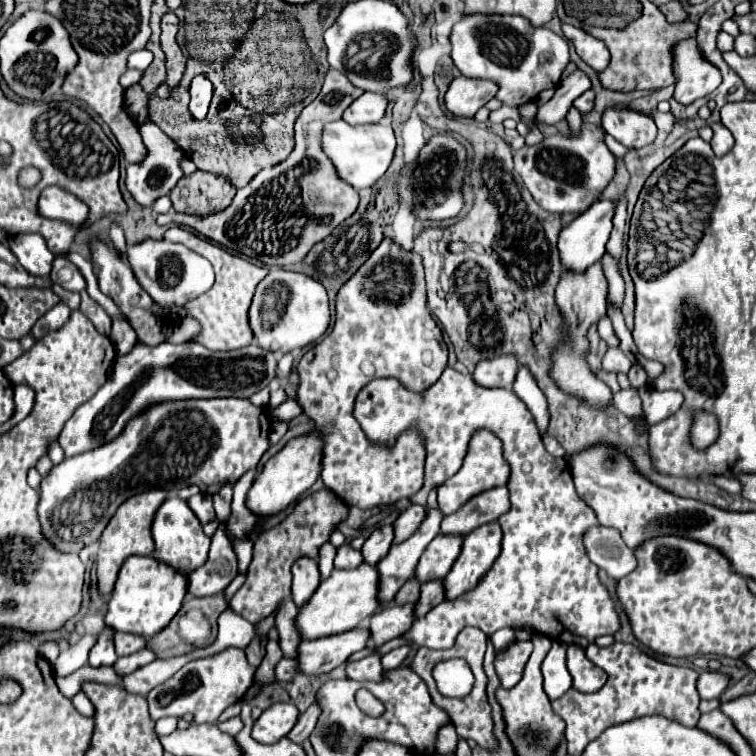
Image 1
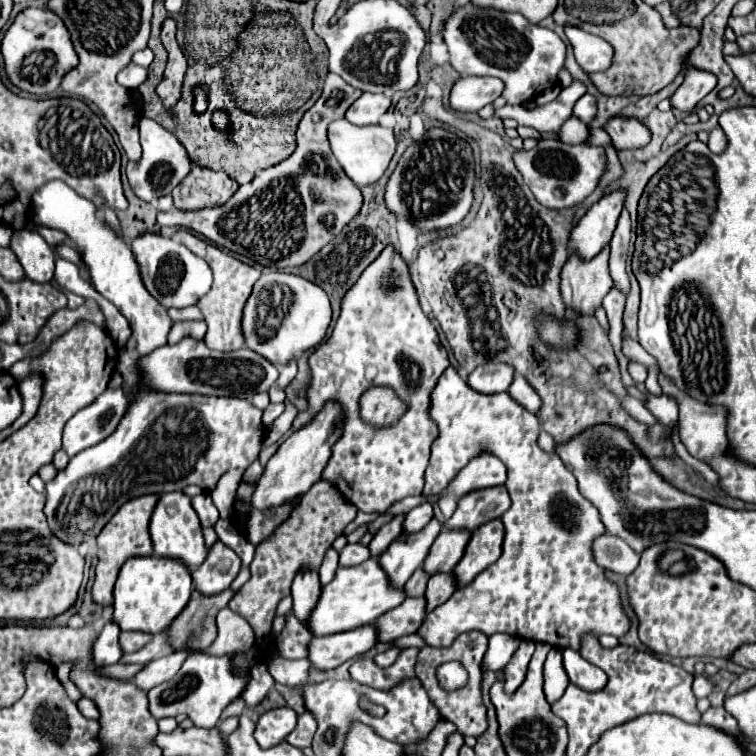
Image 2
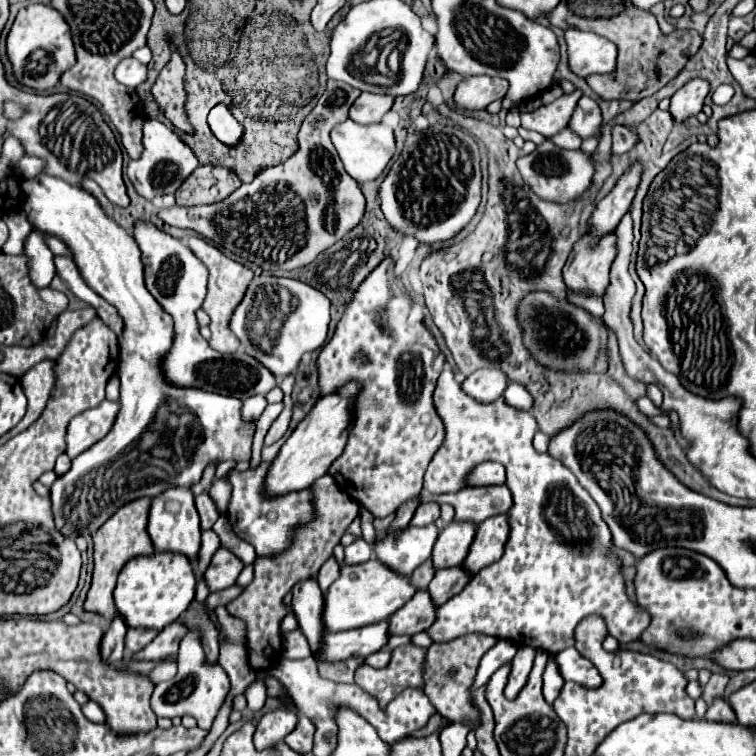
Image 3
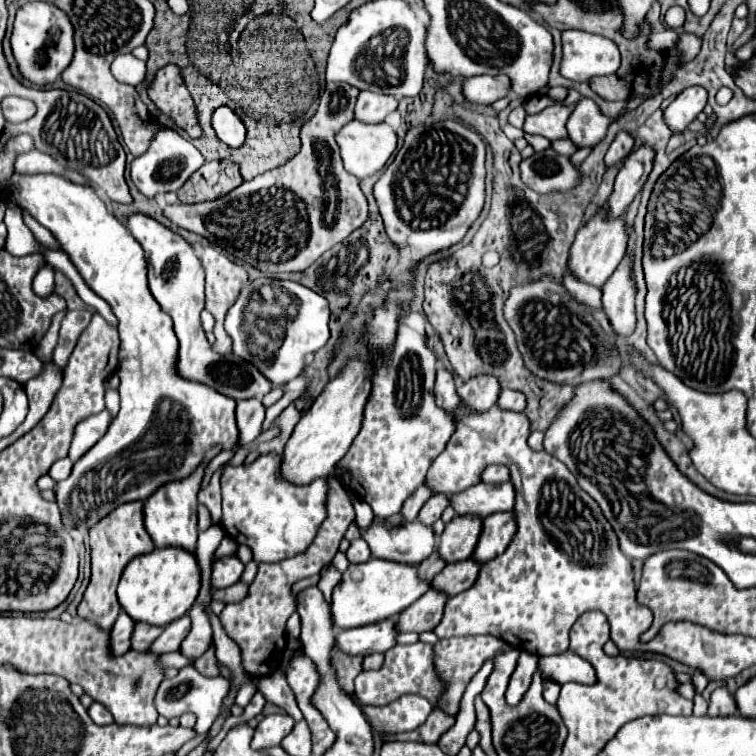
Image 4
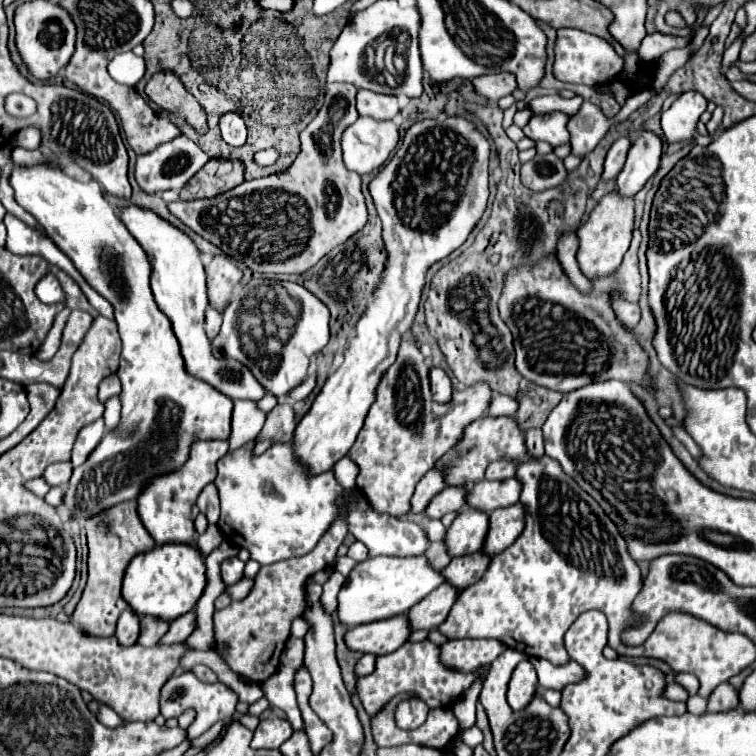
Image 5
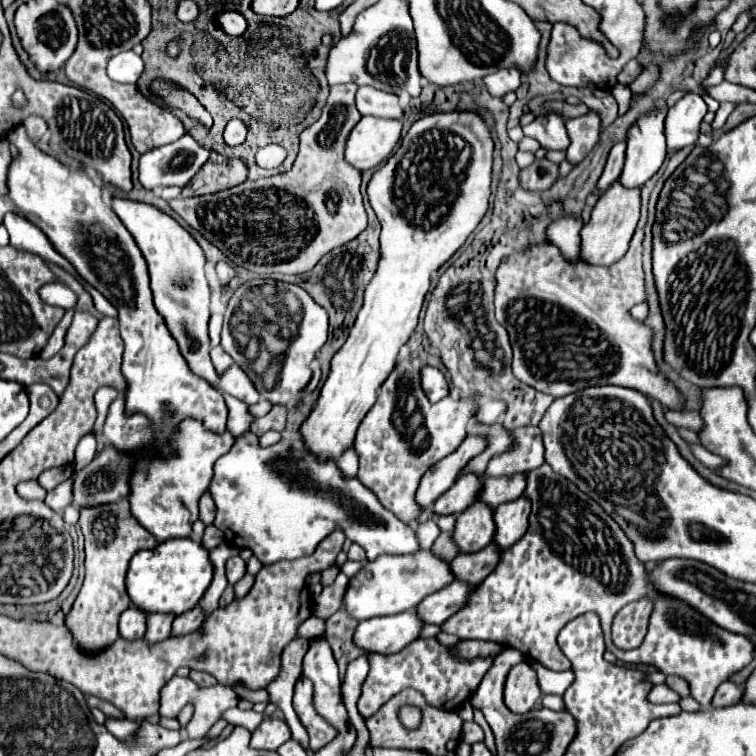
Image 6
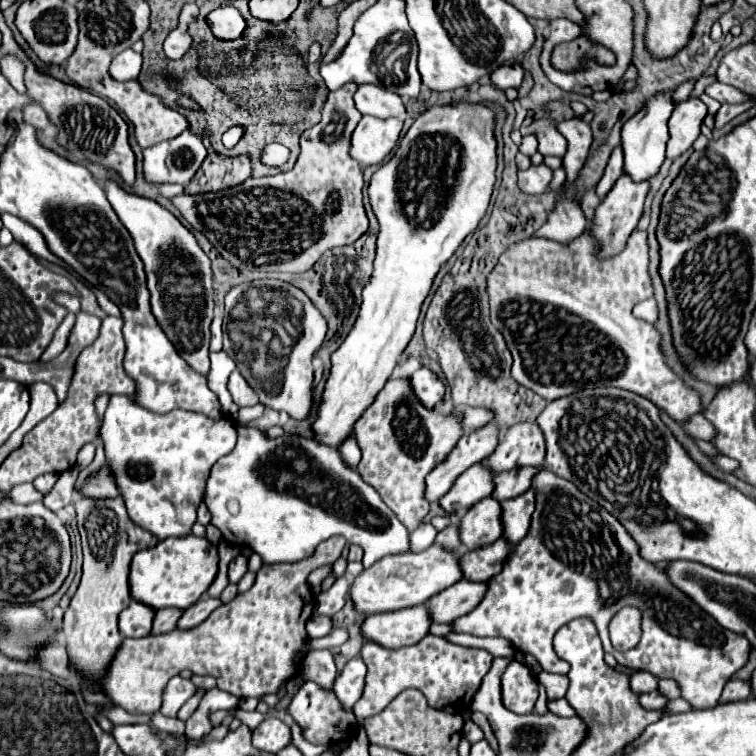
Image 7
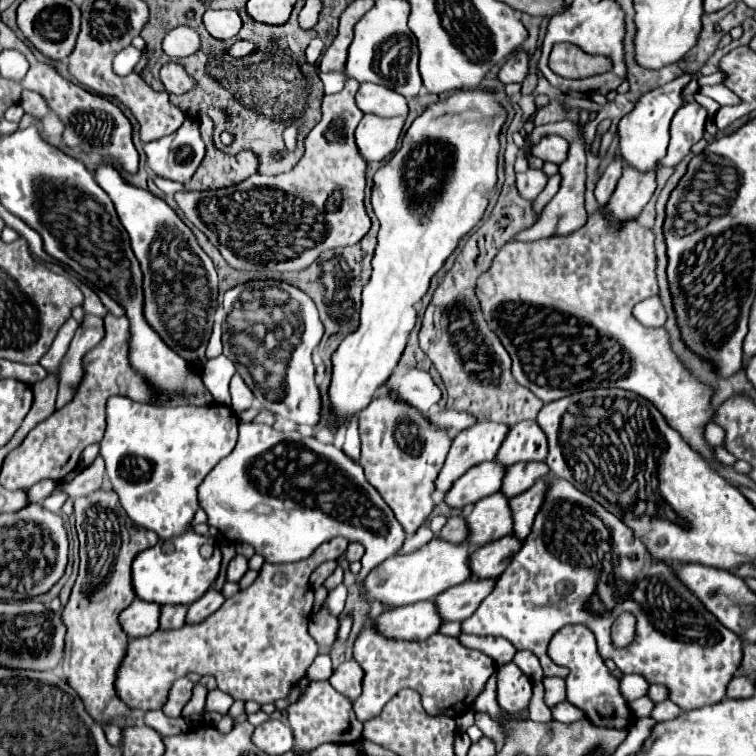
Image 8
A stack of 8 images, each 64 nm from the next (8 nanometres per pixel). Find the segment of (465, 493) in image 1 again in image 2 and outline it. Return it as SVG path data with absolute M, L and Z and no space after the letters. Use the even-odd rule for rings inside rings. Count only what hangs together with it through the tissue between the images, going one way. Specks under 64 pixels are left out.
M480 452L474 456L458 474L456 478L448 484L448 488L440 494L438 506L448 520L462 496L466 496L472 490L482 490L482 488L492 488L496 484L506 482L506 466L492 454Z

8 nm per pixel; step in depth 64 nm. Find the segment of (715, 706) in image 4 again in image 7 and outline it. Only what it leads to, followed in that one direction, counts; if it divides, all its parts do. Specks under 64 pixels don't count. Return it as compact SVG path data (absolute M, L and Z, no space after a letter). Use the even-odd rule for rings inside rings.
M730 678L722 690L720 696L720 704L728 704L728 702L738 702L738 700L746 700L750 696L750 684L742 682L738 678Z

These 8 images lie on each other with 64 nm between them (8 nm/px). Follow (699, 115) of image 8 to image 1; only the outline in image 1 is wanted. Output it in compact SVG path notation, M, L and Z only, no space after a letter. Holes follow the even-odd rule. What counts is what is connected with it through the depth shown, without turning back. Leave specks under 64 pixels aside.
M696 38L676 42L672 48L672 60L676 78L674 98L684 106L692 104L696 98L708 96L722 82L720 70L700 52Z

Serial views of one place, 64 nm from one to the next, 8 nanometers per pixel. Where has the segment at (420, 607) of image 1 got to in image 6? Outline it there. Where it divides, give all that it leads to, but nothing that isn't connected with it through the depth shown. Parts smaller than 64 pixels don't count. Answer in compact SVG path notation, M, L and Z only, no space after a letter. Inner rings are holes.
M494 544L482 548L474 554L458 554L450 562L452 574L454 574L454 578L476 586L476 584L480 584L480 580L484 580L484 576L488 576L492 572L492 568L496 566L498 554L500 552Z

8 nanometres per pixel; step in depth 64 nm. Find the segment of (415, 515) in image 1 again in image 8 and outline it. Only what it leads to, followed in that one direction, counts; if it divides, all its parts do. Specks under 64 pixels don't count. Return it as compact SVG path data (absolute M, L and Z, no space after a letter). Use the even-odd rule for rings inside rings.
M496 462L476 464L476 468L468 470L464 476L460 476L460 480L456 480L456 484L446 494L444 502L456 510L462 510L468 504L476 504L478 500L500 490L502 476L504 468Z

